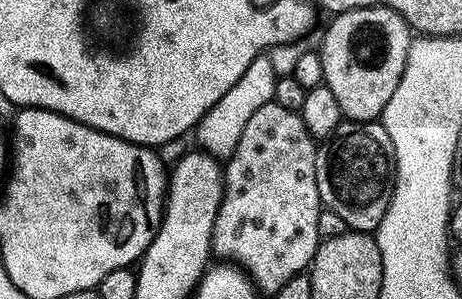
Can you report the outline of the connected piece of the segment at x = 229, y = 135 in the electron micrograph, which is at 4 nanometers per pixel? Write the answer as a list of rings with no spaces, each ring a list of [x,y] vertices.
[[[262,54],[254,56],[251,66],[243,70],[243,78],[207,110],[207,114],[199,121],[195,129],[195,137],[199,143],[200,151],[208,152],[210,156],[218,158],[228,158],[233,155],[239,146],[239,137],[243,134],[243,129],[247,127],[247,121],[259,106],[270,103],[277,92],[277,72],[273,69],[273,64],[267,58],[268,55]]]

